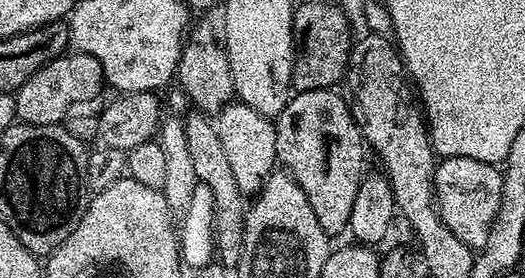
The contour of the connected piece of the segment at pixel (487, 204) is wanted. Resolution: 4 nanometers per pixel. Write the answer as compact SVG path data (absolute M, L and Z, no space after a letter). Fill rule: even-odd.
M452 157L442 159L434 169L434 202L438 205L438 215L469 247L480 249L488 241L492 221L500 209L502 200L502 171L495 164L476 161L472 157Z

